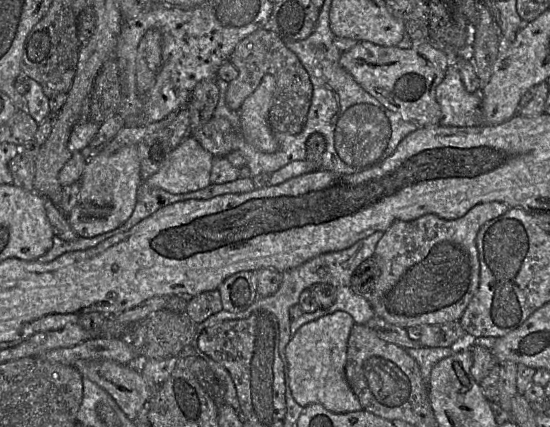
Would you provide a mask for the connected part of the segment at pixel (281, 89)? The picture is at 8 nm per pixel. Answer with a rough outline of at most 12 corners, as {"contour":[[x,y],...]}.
{"contour":[[268,27],[237,44],[238,77],[226,91],[238,111],[263,77],[276,79],[272,130],[303,130],[313,86],[300,60]]}

